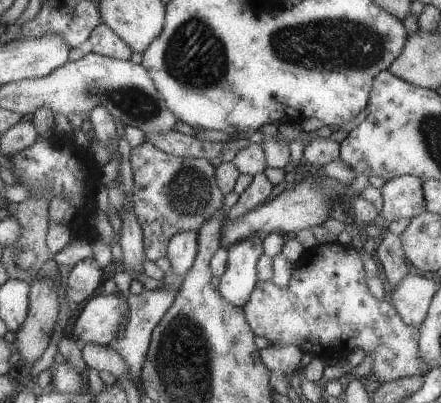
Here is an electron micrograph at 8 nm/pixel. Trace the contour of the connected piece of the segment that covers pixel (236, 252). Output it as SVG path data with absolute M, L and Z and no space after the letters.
M254 235L236 239L227 251L226 271L219 277L218 291L228 303L242 307L257 282L256 262L262 253L262 239Z

